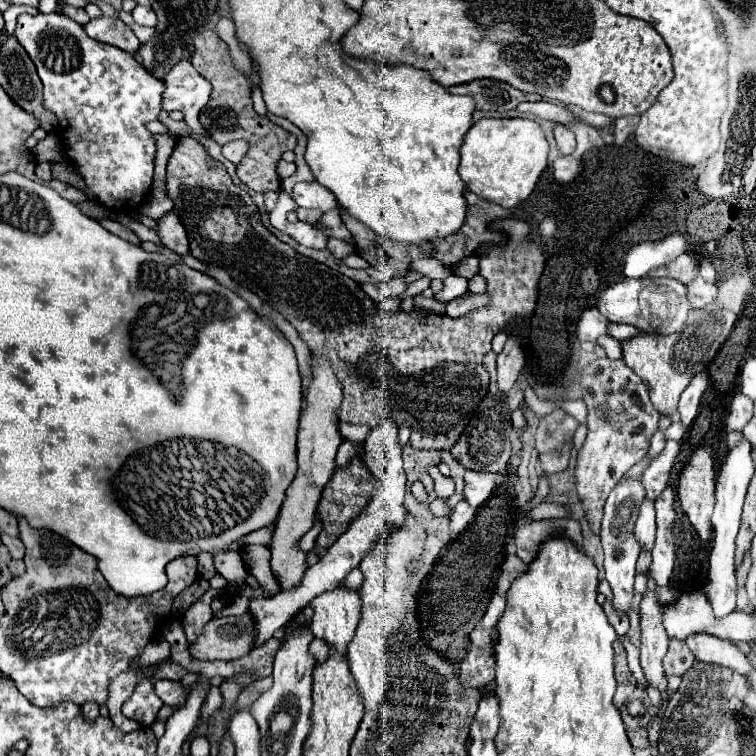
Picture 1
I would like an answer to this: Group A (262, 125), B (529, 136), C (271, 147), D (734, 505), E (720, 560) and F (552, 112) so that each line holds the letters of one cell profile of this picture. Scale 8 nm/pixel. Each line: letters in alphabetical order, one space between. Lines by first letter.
A C
B
D E
F

